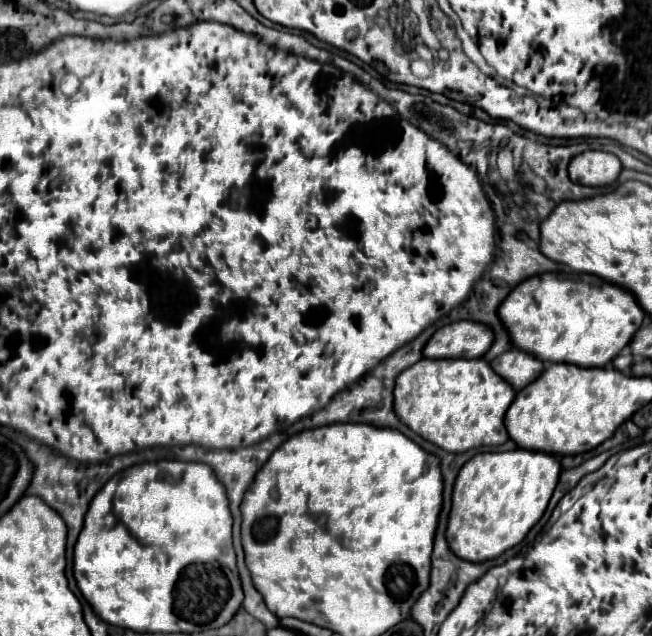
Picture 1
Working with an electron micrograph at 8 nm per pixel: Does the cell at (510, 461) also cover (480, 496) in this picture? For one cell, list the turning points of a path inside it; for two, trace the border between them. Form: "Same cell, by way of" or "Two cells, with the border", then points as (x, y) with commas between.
Same cell, by way of (511, 485), (497, 504)

